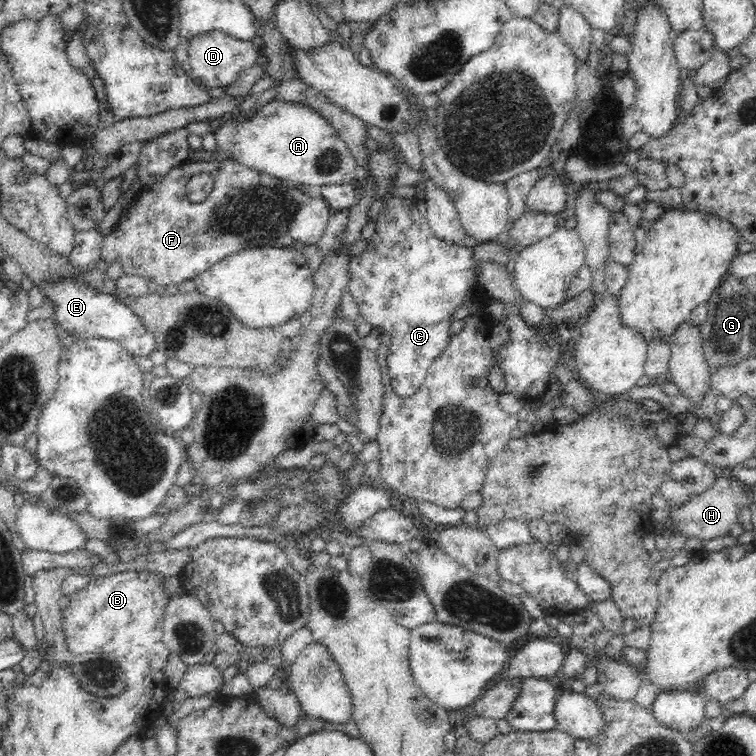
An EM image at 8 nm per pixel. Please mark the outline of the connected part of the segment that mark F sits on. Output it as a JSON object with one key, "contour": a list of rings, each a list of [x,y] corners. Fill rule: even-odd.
{"contour":[[[215,159],[208,160],[208,162],[193,162],[189,160],[184,164],[172,168],[166,176],[162,177],[160,182],[156,183],[153,187],[150,187],[149,191],[148,189],[139,191],[137,198],[129,207],[126,216],[122,221],[116,223],[113,231],[110,232],[109,235],[106,235],[104,240],[102,240],[102,244],[100,244],[100,258],[101,260],[105,260],[109,265],[118,260],[122,265],[124,275],[141,276],[142,278],[147,279],[152,286],[158,284],[160,284],[160,286],[170,286],[170,284],[178,285],[180,282],[184,282],[184,280],[196,278],[196,276],[201,272],[208,270],[213,264],[220,262],[220,260],[226,258],[226,256],[230,256],[230,254],[234,254],[234,252],[244,250],[244,248],[275,246],[276,248],[295,248],[296,250],[301,251],[305,246],[317,244],[325,233],[327,222],[331,217],[332,212],[333,211],[328,205],[328,202],[322,197],[314,198],[308,195],[304,187],[292,186],[285,181],[281,181],[280,179],[264,174],[263,172],[258,172],[252,168],[248,168],[234,160],[222,160],[222,162],[218,162],[218,160]],[[198,172],[210,173],[210,175],[215,178],[215,187],[202,201],[190,202],[188,197],[186,197],[185,184],[193,174],[198,174]]]}

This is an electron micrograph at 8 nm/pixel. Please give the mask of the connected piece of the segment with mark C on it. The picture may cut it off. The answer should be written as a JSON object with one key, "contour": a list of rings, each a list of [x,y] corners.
{"contour":[[[420,195],[410,198],[388,196],[375,223],[377,229],[368,240],[366,250],[349,260],[347,286],[363,319],[373,328],[381,326],[391,336],[387,365],[393,391],[398,396],[412,396],[424,382],[430,365],[450,342],[453,312],[470,302],[472,296],[480,296],[482,291],[476,281],[473,249],[440,240],[432,232],[427,221],[425,199]]]}

